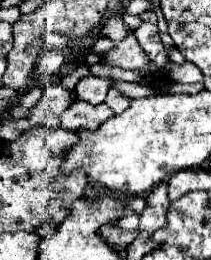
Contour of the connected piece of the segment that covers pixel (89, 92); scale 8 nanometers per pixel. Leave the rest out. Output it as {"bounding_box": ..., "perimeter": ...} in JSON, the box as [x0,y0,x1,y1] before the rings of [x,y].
{"bounding_box":[76,75,112,103],"perimeter":[[[88,75],[78,81],[76,95],[78,99],[84,99],[88,103],[102,103],[110,87],[112,87],[112,79],[100,79],[100,77]]]}

